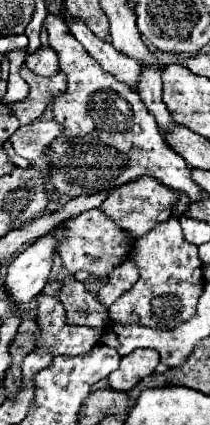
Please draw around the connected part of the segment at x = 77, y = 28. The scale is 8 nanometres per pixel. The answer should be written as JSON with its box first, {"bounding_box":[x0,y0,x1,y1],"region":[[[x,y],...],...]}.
{"bounding_box":[65,18,141,90],"region":[[[65,18],[65,22],[67,22],[71,34],[103,66],[103,70],[107,70],[117,80],[121,80],[127,86],[131,86],[133,90],[137,90],[137,78],[141,74],[141,66],[139,66],[137,60],[127,58],[125,54],[117,52],[109,42],[95,38],[95,34],[85,26],[85,22],[81,22],[77,18]]]}

